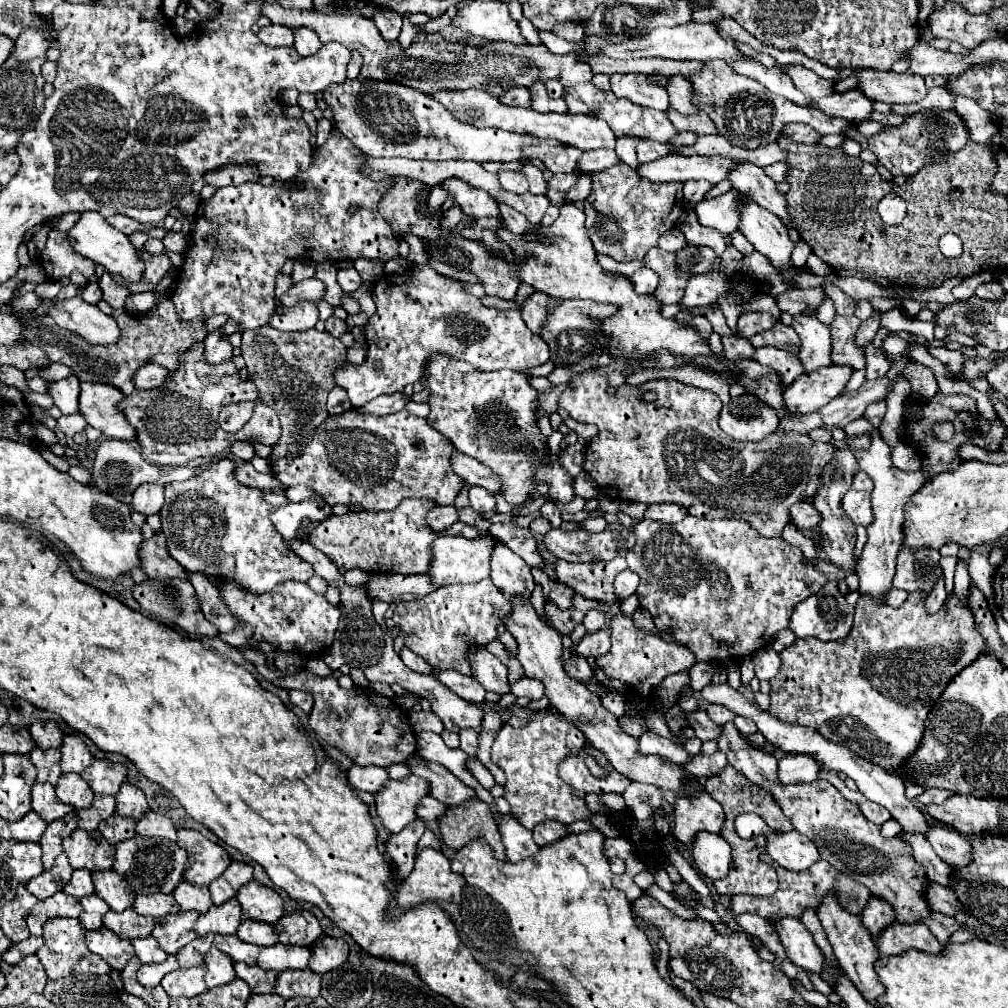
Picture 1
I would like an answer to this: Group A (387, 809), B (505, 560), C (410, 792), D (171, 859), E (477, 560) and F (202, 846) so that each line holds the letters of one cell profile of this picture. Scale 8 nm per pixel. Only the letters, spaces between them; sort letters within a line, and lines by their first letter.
A C
B
D
E
F

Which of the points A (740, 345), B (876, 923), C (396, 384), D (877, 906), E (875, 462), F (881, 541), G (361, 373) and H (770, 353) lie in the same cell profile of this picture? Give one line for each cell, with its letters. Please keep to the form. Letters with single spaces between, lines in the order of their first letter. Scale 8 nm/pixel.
A
B D
C G
E F
H

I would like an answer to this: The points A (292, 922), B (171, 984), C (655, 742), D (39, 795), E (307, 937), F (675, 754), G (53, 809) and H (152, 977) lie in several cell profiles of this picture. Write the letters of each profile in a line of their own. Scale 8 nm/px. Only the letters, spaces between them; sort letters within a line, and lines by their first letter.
A E
B
C F
D G
H

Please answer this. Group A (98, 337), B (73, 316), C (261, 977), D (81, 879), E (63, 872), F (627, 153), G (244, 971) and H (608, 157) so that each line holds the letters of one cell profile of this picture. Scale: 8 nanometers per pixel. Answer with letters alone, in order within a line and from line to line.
A B
C G
D
E
F
H

